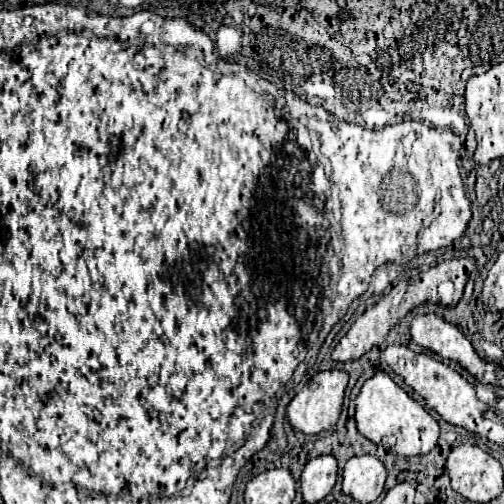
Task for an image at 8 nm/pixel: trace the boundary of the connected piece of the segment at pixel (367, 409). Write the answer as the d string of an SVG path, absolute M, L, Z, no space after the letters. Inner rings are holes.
M377 372L363 384L355 398L355 420L357 430L365 438L395 450L399 456L427 454L439 440L439 422L415 398L411 398L409 392L397 386L387 372Z

